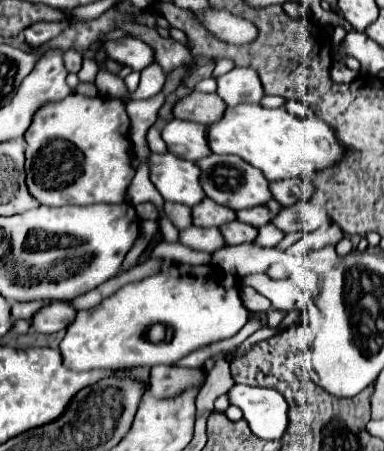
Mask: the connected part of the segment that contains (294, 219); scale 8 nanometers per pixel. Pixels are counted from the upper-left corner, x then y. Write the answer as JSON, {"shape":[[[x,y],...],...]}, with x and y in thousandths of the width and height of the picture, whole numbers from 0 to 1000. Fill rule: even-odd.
{"shape":[[[776,446],[760,459],[740,459],[729,477],[714,481],[714,499],[734,508],[740,517],[813,517],[823,512],[844,490],[854,490],[854,477],[844,463],[818,459],[807,446]]]}

